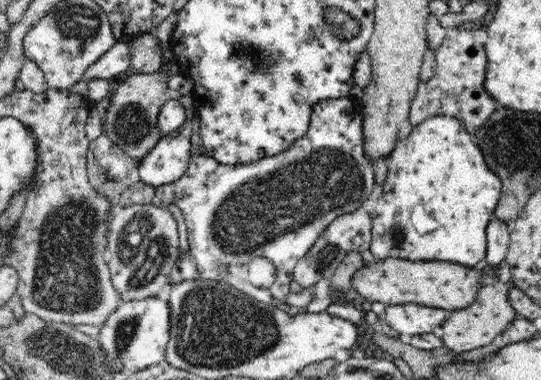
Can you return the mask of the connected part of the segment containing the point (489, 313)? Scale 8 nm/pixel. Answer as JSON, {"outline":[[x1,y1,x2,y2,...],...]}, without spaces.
{"outline":[[498,280,493,285,480,287,476,301,461,310,454,310,438,327,438,333,444,345,456,354,470,351,475,347,488,345,496,335,500,335,506,326,516,317,517,313,508,301,508,287]]}

